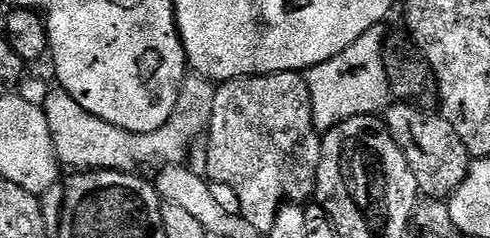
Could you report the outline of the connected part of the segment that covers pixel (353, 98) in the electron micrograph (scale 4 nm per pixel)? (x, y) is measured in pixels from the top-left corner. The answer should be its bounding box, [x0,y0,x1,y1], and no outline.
[305,27,392,133]

